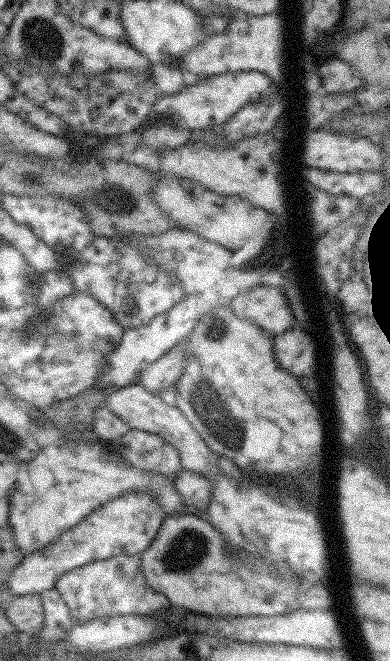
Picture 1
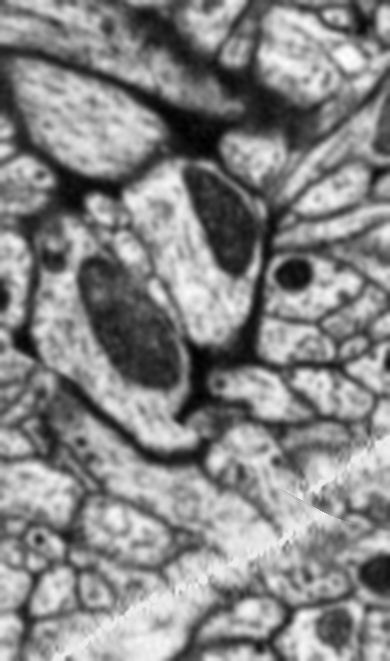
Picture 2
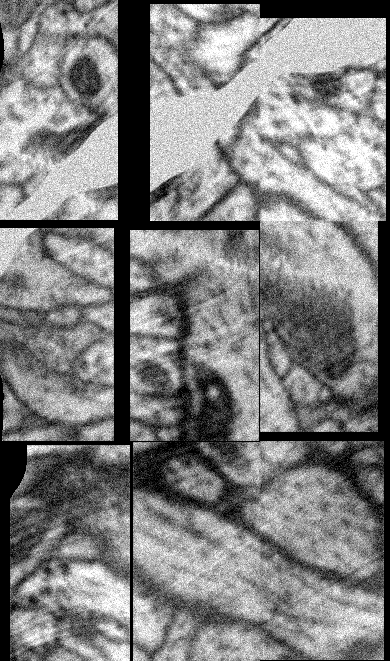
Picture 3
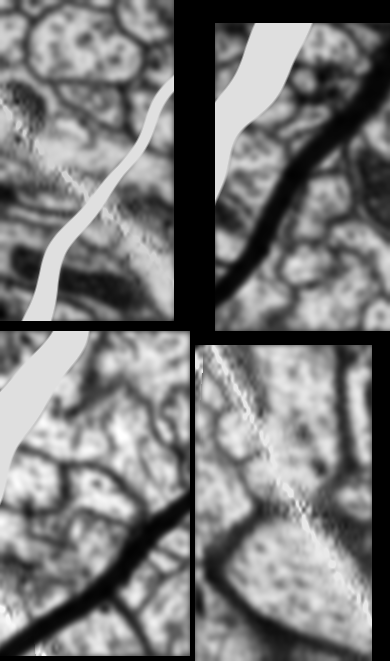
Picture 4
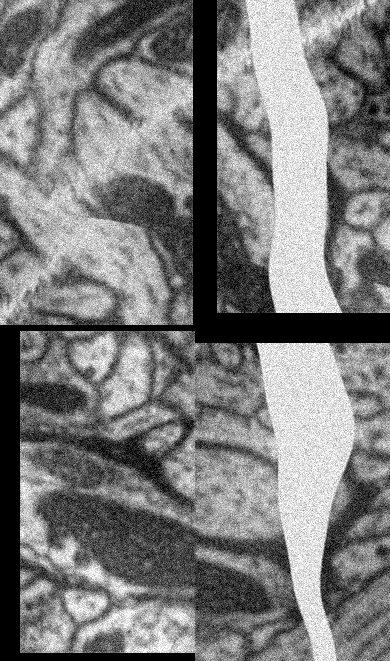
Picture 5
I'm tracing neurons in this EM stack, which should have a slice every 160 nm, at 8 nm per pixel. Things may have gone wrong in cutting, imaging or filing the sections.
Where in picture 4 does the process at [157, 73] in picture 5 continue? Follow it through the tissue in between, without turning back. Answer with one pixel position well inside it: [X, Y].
[24, 481]

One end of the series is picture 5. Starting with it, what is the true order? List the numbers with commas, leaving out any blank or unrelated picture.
5, 3, 2, 4, 1

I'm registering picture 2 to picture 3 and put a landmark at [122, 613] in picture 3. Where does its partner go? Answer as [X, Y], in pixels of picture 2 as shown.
[334, 40]

